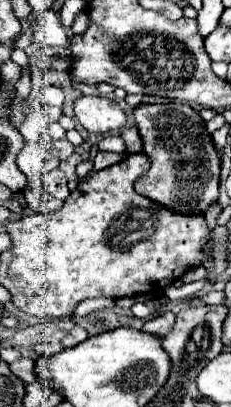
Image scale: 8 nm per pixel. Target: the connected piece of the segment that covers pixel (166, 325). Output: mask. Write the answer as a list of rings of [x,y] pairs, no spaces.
[[[163,312],[163,314],[147,320],[143,324],[143,332],[157,334],[157,336],[167,336],[171,332],[173,324],[175,324],[175,314],[173,312]]]

